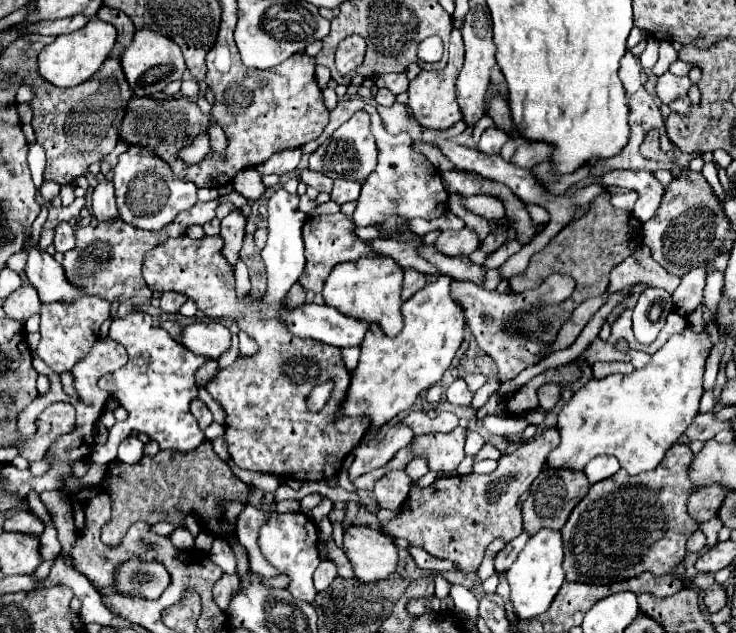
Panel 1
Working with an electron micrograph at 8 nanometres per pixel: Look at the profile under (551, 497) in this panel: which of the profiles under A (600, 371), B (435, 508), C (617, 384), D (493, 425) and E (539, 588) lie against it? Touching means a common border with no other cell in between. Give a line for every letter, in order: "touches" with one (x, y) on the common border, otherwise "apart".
A: apart
B: touches (521, 517)
C: touches (567, 469)
D: apart
E: touches (546, 528)

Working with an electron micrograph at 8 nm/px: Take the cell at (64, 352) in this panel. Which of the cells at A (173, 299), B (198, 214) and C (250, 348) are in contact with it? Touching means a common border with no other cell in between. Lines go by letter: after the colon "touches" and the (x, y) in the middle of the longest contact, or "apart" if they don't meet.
A: apart
B: touches (99, 297)
C: apart

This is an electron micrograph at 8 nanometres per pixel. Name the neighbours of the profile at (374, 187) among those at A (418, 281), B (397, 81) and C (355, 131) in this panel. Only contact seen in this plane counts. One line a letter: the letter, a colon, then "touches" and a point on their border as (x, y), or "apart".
A: apart
B: apart
C: touches (371, 135)

